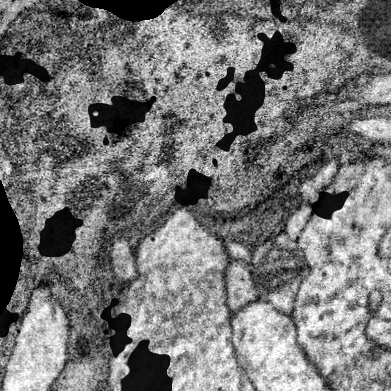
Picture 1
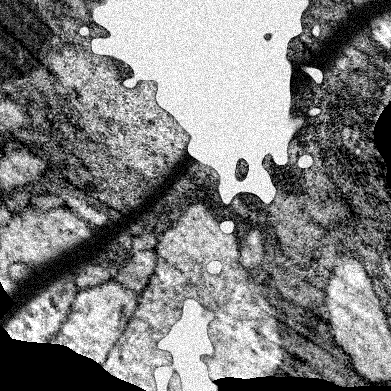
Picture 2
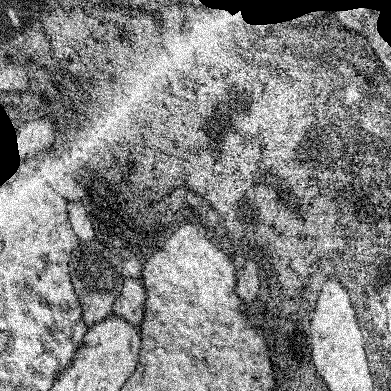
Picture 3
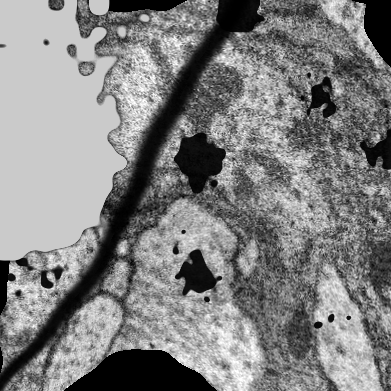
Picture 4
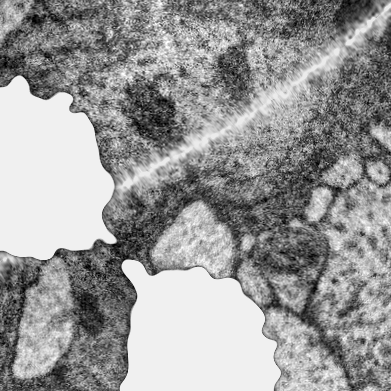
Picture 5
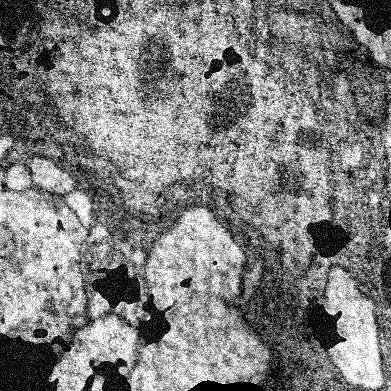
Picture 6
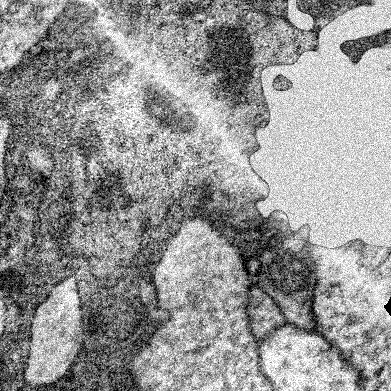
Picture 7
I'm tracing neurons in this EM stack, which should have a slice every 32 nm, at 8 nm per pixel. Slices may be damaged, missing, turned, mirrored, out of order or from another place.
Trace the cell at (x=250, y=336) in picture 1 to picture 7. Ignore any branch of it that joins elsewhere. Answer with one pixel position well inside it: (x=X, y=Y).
(x=318, y=388)

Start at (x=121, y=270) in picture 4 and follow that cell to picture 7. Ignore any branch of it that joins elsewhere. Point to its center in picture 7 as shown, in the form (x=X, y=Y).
(x=264, y=313)

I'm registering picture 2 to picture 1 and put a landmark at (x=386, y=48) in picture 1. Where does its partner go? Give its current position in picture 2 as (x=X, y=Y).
(x=19, y=66)

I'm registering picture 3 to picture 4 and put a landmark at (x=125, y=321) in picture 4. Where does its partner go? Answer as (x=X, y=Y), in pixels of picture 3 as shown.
(x=140, y=355)

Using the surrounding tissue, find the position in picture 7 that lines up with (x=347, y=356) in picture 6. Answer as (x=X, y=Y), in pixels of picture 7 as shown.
(x=58, y=357)

